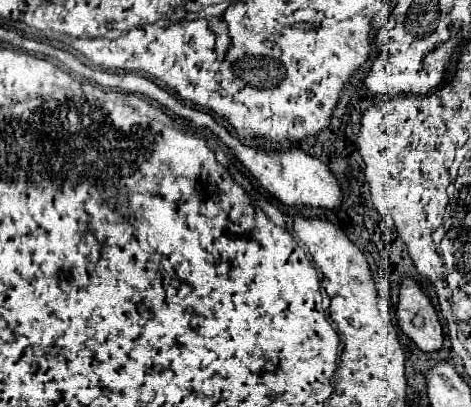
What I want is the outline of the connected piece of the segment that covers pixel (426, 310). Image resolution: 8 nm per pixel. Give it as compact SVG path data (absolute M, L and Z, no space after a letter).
M409 276L401 278L397 322L399 322L399 328L417 344L421 352L433 354L441 350L443 330L441 330L437 312L429 296Z

